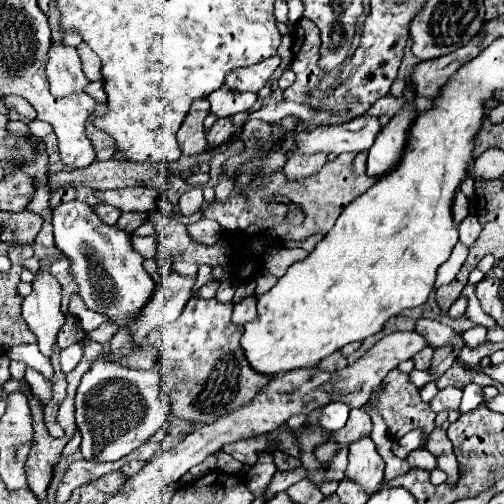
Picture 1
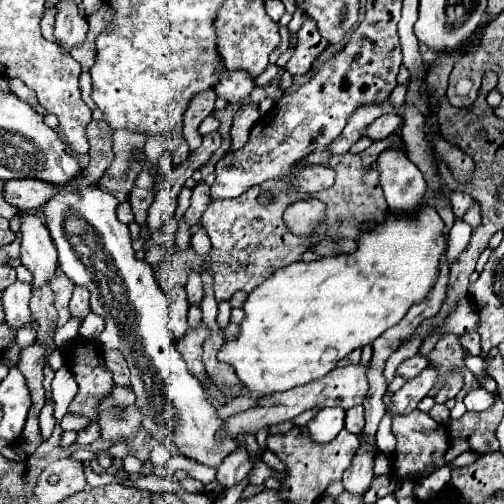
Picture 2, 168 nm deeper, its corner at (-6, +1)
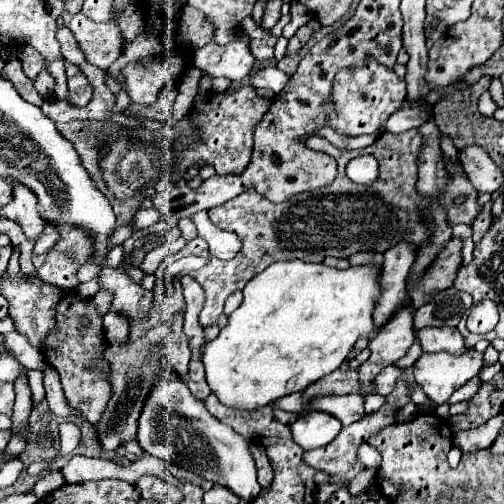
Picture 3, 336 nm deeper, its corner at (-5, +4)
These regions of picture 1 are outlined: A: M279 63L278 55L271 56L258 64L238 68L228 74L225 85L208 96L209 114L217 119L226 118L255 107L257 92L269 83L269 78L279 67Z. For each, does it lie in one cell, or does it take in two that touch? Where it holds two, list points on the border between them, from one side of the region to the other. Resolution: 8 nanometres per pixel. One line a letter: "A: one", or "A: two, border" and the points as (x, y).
A: two, border (225, 84), (234, 91), (250, 91), (256, 94)

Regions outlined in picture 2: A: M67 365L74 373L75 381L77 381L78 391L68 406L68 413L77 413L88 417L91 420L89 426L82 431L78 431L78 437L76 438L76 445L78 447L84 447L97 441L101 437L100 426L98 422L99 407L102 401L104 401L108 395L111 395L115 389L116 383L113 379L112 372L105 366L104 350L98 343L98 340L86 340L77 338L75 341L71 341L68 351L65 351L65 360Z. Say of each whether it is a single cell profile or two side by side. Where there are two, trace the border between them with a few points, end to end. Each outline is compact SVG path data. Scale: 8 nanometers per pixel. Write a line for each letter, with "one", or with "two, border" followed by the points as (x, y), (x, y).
A: one

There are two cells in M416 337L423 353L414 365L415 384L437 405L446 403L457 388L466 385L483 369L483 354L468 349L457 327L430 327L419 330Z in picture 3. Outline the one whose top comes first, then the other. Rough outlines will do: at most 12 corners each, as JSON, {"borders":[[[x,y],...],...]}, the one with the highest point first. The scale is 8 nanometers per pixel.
{"borders":[[[457,327],[416,333],[423,353],[469,351]],[[422,353],[415,384],[437,405],[479,375],[483,354]]]}

